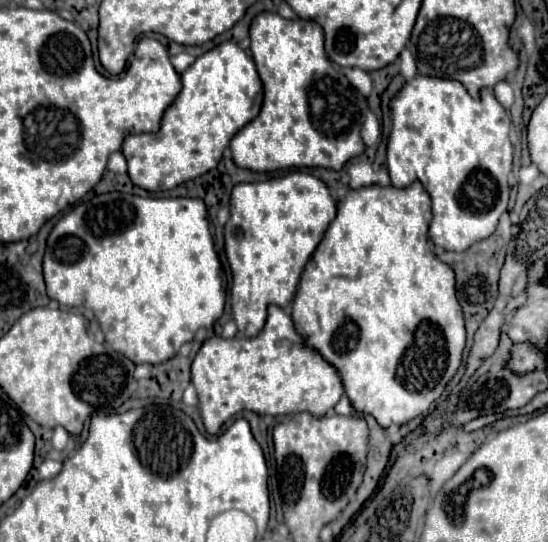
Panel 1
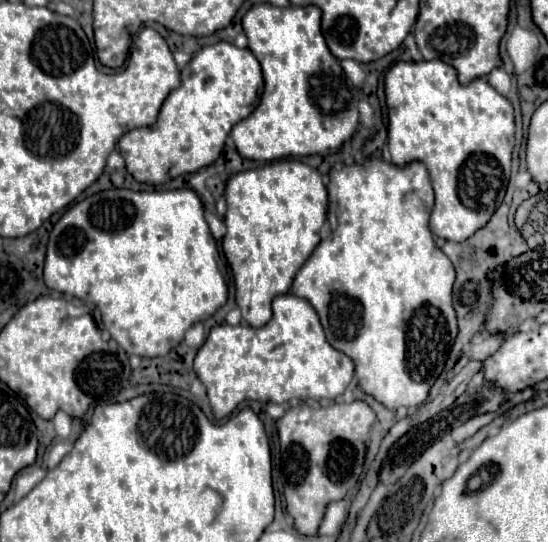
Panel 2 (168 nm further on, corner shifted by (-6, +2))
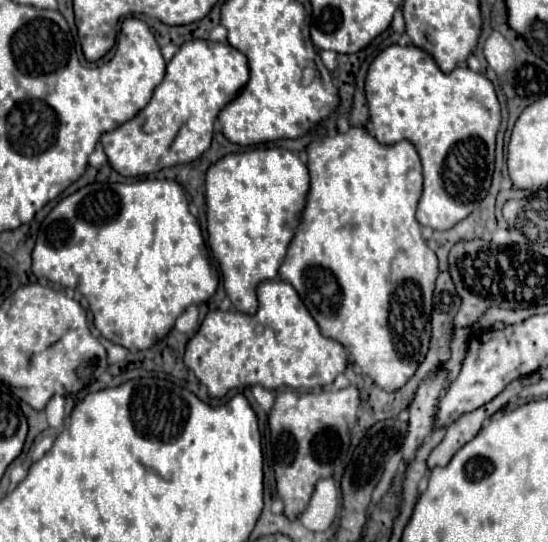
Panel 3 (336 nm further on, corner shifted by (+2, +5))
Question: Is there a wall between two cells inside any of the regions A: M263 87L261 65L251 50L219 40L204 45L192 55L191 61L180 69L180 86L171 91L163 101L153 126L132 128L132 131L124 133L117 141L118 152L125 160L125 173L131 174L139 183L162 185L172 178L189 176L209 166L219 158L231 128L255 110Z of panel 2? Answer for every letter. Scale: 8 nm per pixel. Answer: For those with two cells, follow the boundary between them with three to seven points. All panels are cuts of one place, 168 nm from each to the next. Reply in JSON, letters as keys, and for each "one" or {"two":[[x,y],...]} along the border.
{"A":"one"}

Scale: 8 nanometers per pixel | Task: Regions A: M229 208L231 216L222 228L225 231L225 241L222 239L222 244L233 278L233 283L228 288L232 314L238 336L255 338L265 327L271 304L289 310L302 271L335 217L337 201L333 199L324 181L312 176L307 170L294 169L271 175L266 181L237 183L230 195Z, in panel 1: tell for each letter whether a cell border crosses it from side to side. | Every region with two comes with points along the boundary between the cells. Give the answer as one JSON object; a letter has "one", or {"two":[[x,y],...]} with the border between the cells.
{"A":"one"}

